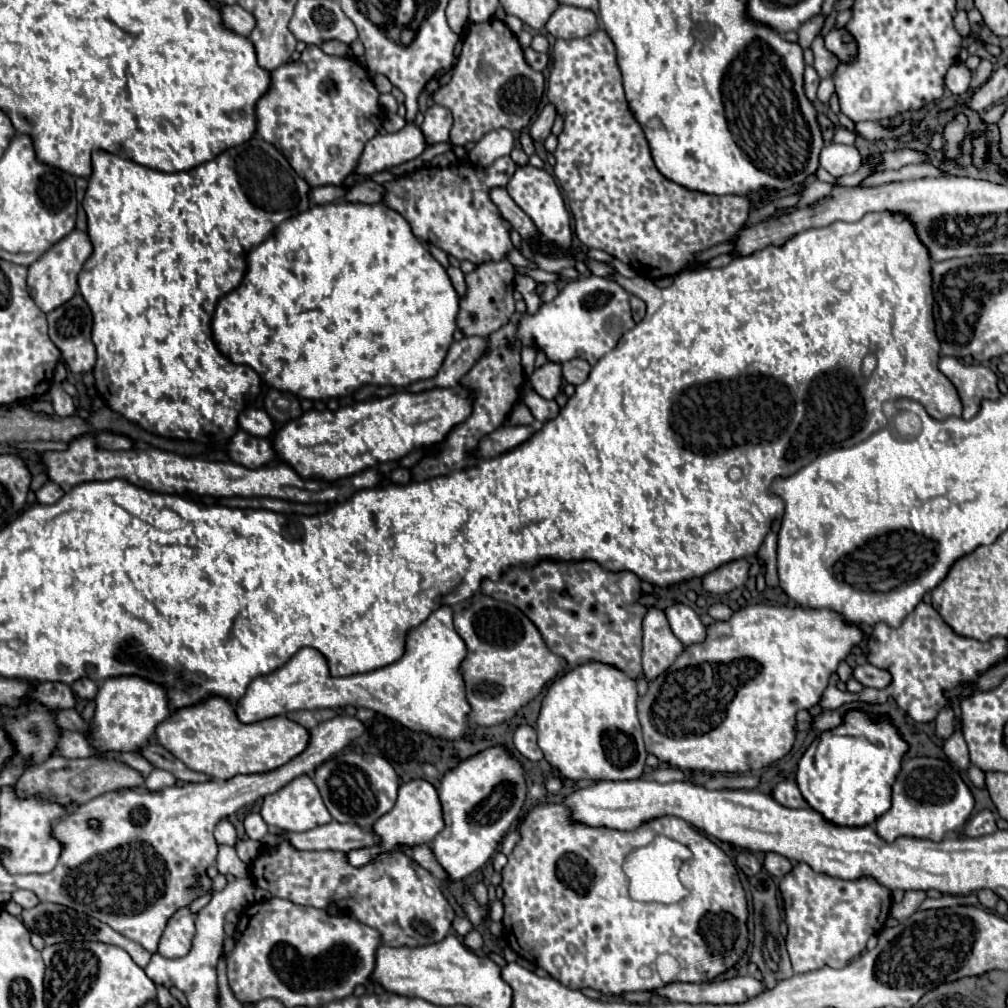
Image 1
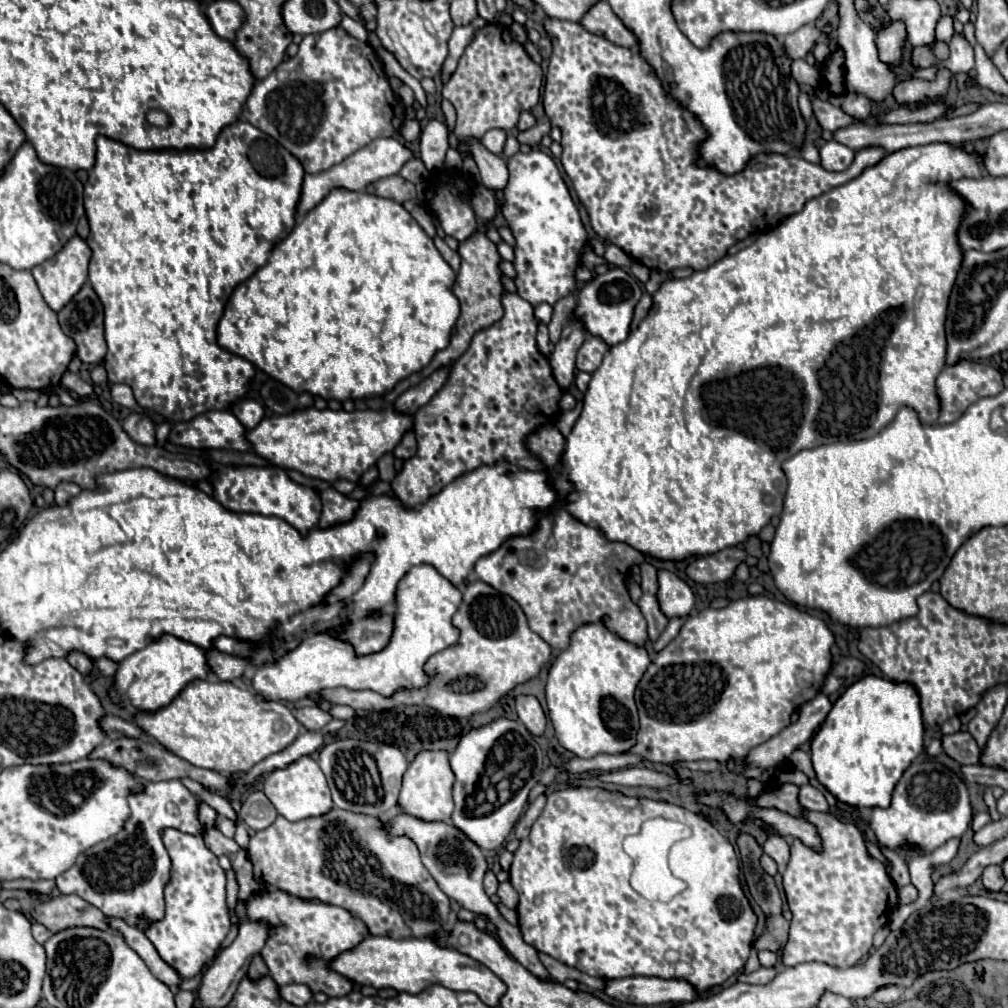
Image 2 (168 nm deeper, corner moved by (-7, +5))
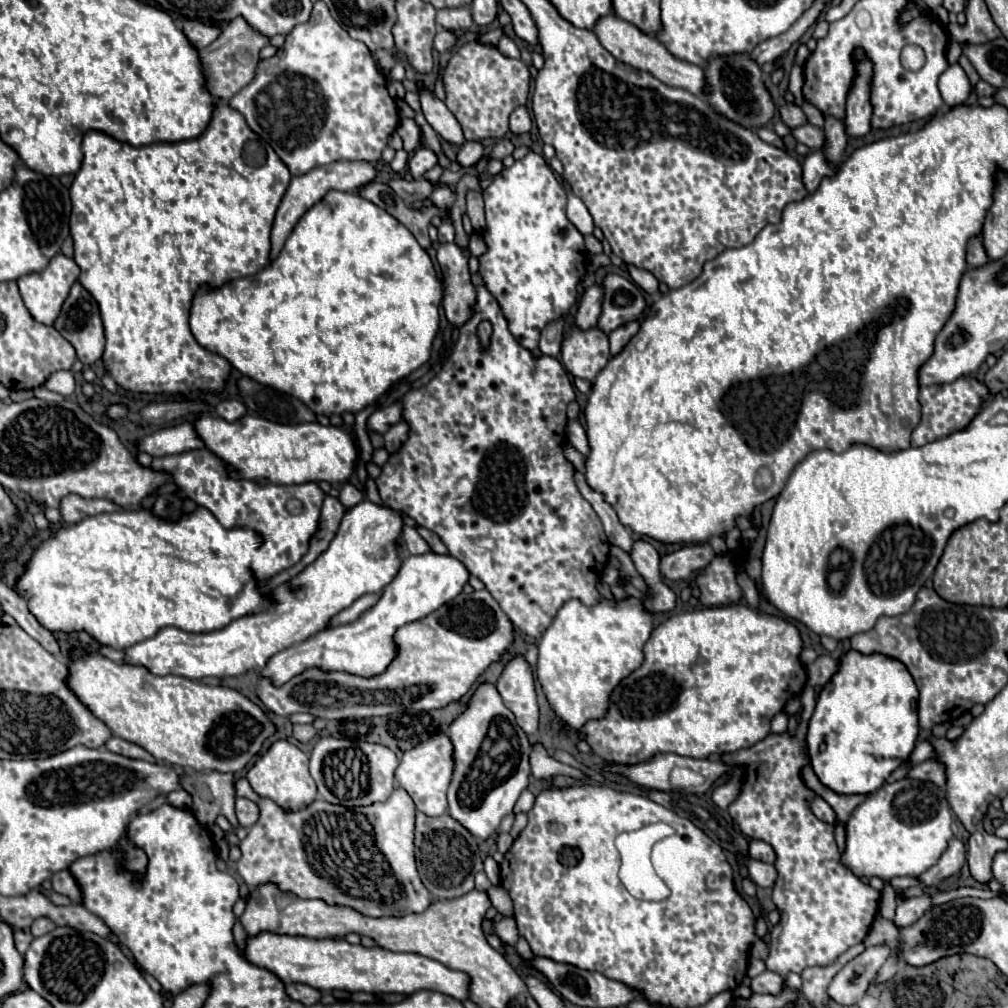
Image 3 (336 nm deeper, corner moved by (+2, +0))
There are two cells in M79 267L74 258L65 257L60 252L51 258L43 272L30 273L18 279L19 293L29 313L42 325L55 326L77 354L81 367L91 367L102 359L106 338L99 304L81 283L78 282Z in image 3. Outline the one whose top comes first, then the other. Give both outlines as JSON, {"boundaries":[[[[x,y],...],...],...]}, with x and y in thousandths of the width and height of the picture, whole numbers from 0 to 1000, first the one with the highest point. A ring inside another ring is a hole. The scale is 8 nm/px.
{"boundaries":[[[[60,250],[51,256],[51,260],[43,270],[30,271],[18,277],[17,284],[19,291],[29,311],[35,318],[42,322],[54,323],[54,318],[60,313],[61,306],[66,294],[68,294],[70,285],[77,280],[79,272],[78,265],[73,256],[64,255]]],[[[74,280],[70,285],[68,294],[64,297],[60,309],[60,313],[54,318],[55,326],[64,334],[76,351],[76,360],[80,364],[90,364],[96,357],[101,356],[105,335],[103,332],[103,323],[99,312],[98,302],[94,296],[80,281]]]]}

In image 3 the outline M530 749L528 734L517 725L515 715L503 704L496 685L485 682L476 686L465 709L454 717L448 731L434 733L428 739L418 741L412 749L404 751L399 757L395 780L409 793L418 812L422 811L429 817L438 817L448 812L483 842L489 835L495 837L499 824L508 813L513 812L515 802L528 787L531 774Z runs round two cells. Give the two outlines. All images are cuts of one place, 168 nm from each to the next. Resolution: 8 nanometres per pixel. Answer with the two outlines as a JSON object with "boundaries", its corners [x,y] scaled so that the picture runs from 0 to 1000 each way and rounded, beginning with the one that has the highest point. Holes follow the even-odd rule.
{"boundaries":[[[[482,677],[472,681],[469,689],[462,696],[461,703],[450,711],[442,727],[449,736],[451,751],[451,761],[443,786],[444,807],[460,818],[471,831],[479,835],[485,828],[491,830],[495,817],[504,807],[509,806],[511,796],[524,781],[527,768],[525,758],[527,737],[524,728],[513,719],[511,709],[499,698],[492,680]]],[[[431,727],[425,733],[415,735],[409,743],[402,744],[396,754],[392,767],[393,778],[406,787],[414,805],[426,811],[435,811],[444,806],[443,786],[451,761],[449,736],[444,727]]]]}

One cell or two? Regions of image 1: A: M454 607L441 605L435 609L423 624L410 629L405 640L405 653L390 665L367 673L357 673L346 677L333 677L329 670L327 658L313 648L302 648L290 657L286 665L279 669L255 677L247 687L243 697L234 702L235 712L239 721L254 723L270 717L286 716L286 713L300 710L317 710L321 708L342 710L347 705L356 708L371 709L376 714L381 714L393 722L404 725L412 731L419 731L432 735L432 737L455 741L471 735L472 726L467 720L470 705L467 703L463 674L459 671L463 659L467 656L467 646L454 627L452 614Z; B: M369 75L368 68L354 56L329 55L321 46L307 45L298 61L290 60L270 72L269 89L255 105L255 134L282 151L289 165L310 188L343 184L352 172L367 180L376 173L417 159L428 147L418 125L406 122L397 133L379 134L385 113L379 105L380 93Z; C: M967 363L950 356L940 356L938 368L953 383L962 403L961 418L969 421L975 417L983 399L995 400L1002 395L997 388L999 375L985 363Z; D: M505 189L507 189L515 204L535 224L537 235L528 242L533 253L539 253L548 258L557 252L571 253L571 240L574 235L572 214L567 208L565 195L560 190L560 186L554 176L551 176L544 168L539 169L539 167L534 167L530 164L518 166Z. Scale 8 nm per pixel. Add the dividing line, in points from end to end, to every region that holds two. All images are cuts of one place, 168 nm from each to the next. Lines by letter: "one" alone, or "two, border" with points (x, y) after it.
A: one
B: two, border (378, 134), (373, 136), (362, 148), (353, 169), (354, 171)
C: one
D: one

